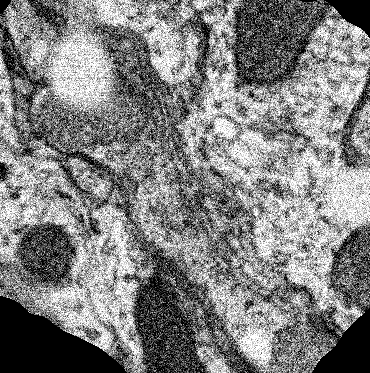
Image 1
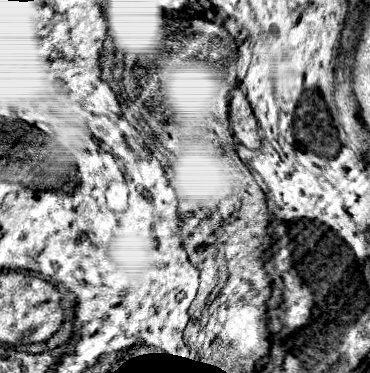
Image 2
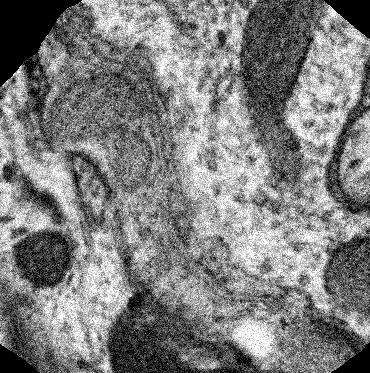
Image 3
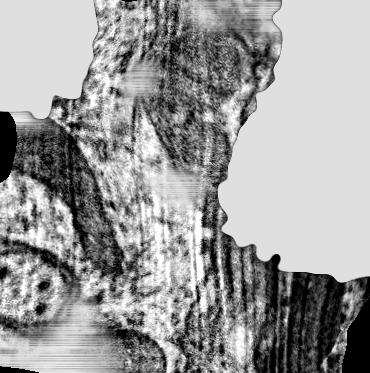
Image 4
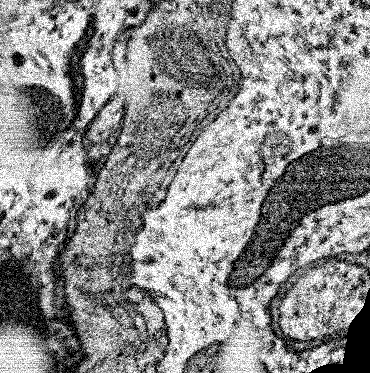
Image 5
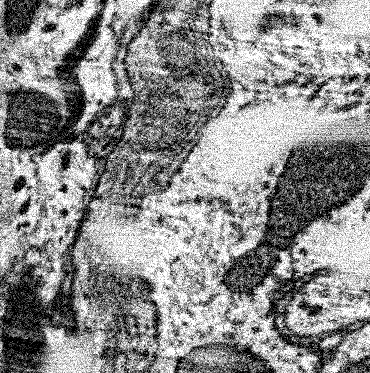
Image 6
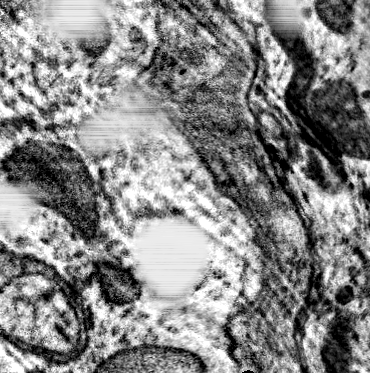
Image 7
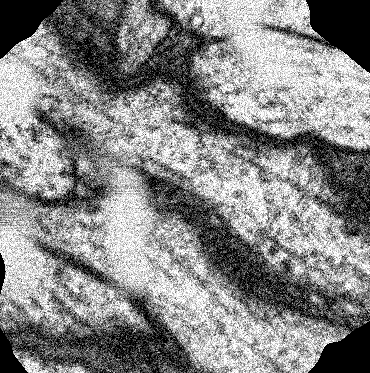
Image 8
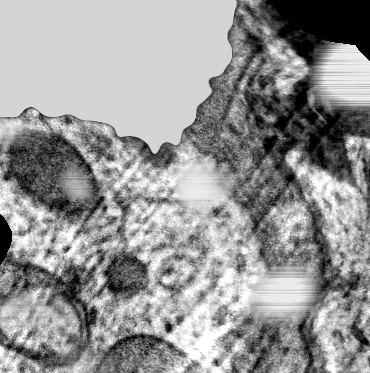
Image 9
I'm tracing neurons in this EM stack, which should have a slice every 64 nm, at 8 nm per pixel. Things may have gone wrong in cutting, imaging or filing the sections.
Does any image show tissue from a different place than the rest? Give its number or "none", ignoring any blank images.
8

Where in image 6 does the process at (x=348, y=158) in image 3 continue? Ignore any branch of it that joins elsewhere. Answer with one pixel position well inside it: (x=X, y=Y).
(x=335, y=299)

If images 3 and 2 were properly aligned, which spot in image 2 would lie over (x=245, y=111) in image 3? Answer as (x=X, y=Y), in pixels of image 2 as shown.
(x=92, y=178)

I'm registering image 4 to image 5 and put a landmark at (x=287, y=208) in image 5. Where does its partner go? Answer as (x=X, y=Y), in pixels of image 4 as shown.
(x=81, y=195)

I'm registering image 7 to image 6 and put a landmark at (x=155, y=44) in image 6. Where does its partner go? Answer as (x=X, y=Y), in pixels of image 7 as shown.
(x=222, y=48)

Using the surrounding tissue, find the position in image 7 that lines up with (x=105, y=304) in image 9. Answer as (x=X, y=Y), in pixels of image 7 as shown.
(x=104, y=313)

